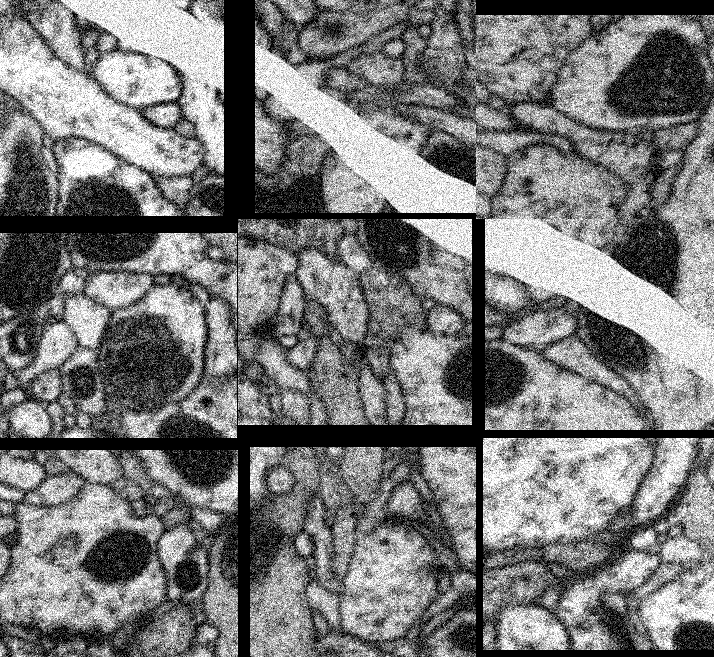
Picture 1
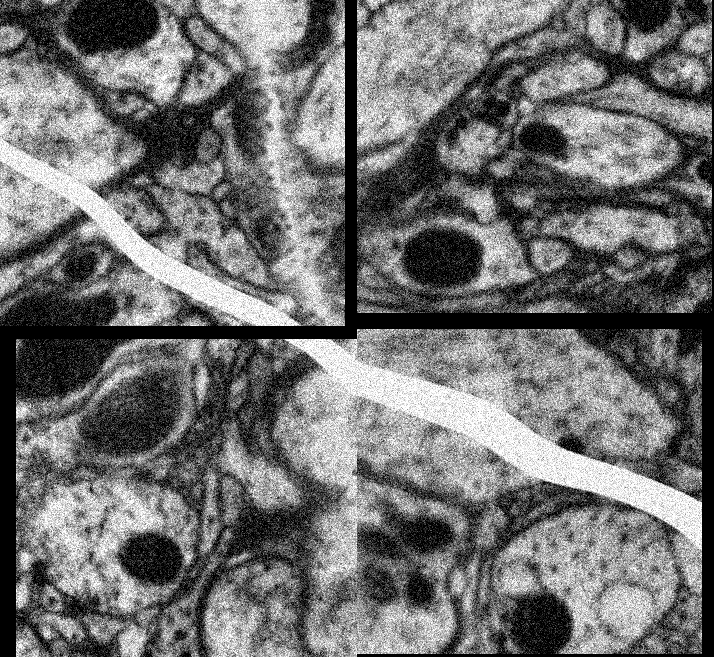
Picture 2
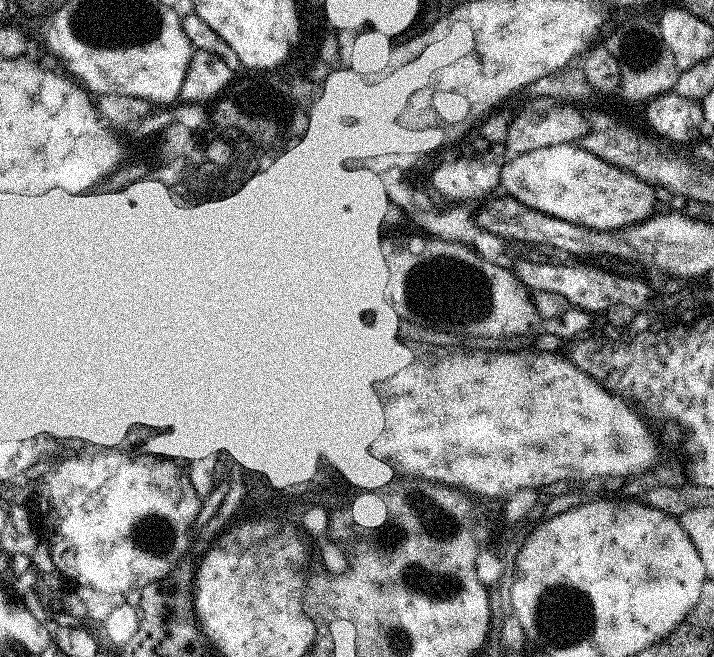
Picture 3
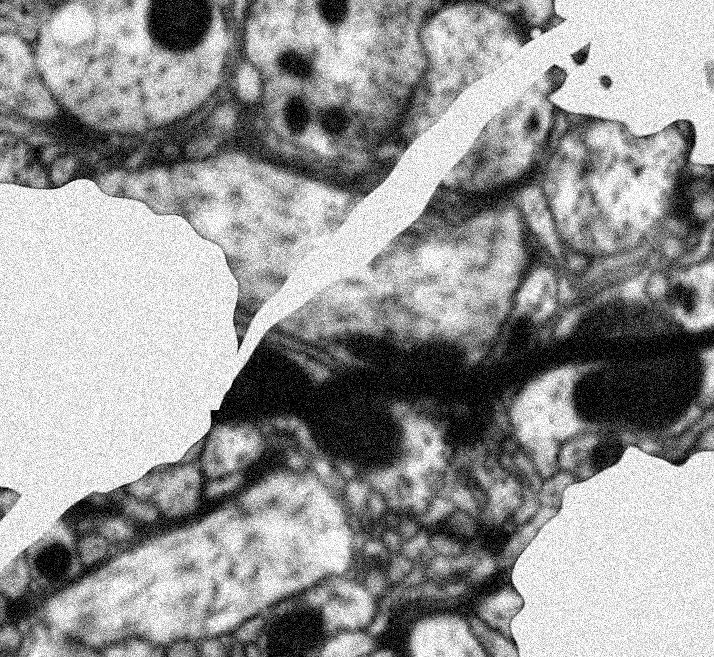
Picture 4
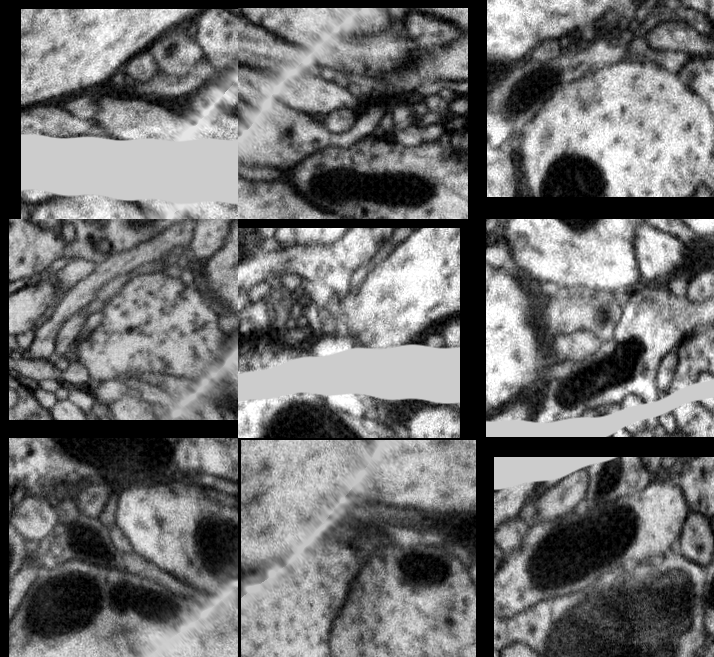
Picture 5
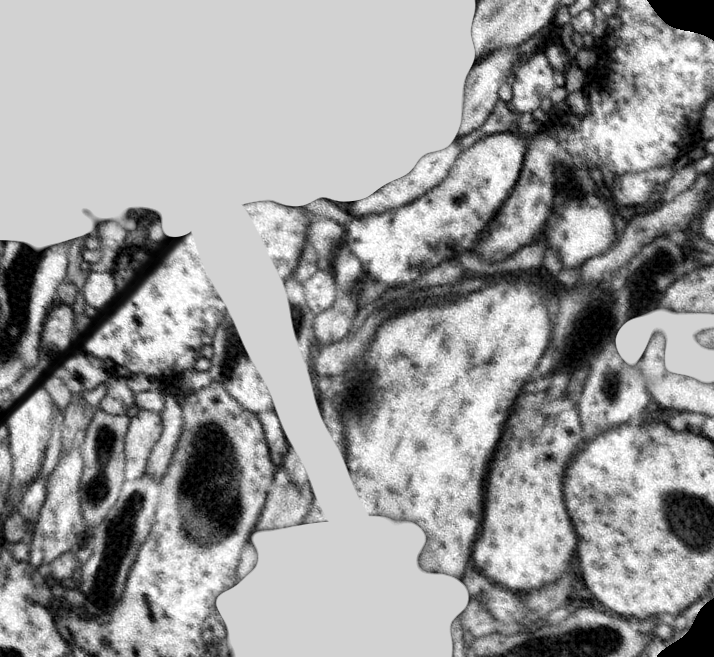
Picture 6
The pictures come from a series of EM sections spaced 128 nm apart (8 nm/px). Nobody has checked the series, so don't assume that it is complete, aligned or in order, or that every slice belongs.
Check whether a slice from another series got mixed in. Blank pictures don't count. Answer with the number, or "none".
1

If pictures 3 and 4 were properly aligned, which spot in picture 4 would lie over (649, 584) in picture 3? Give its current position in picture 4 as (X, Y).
(88, 45)

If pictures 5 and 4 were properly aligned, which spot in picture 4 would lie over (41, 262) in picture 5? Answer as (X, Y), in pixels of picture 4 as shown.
(709, 275)

